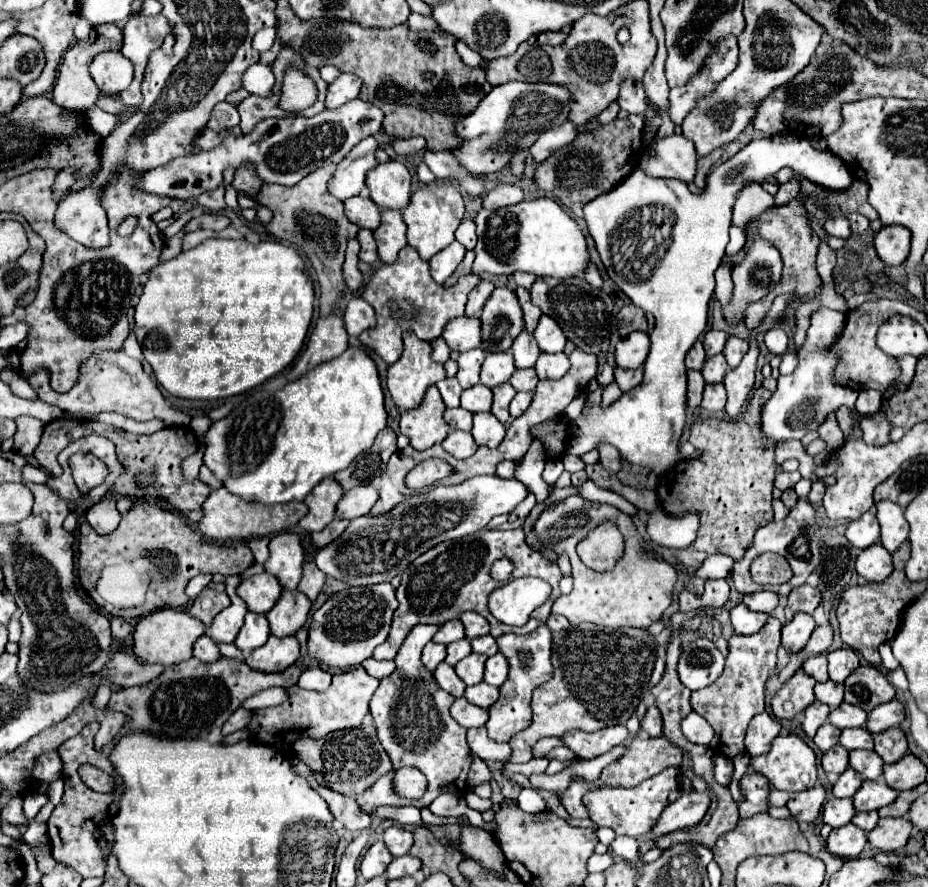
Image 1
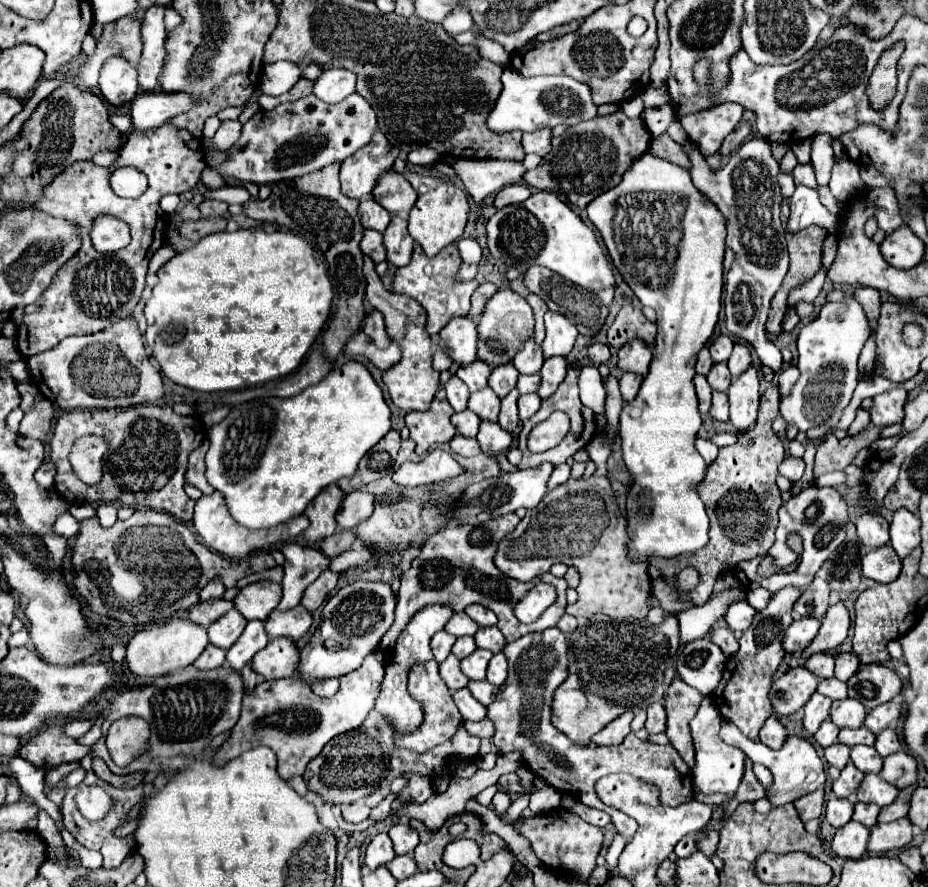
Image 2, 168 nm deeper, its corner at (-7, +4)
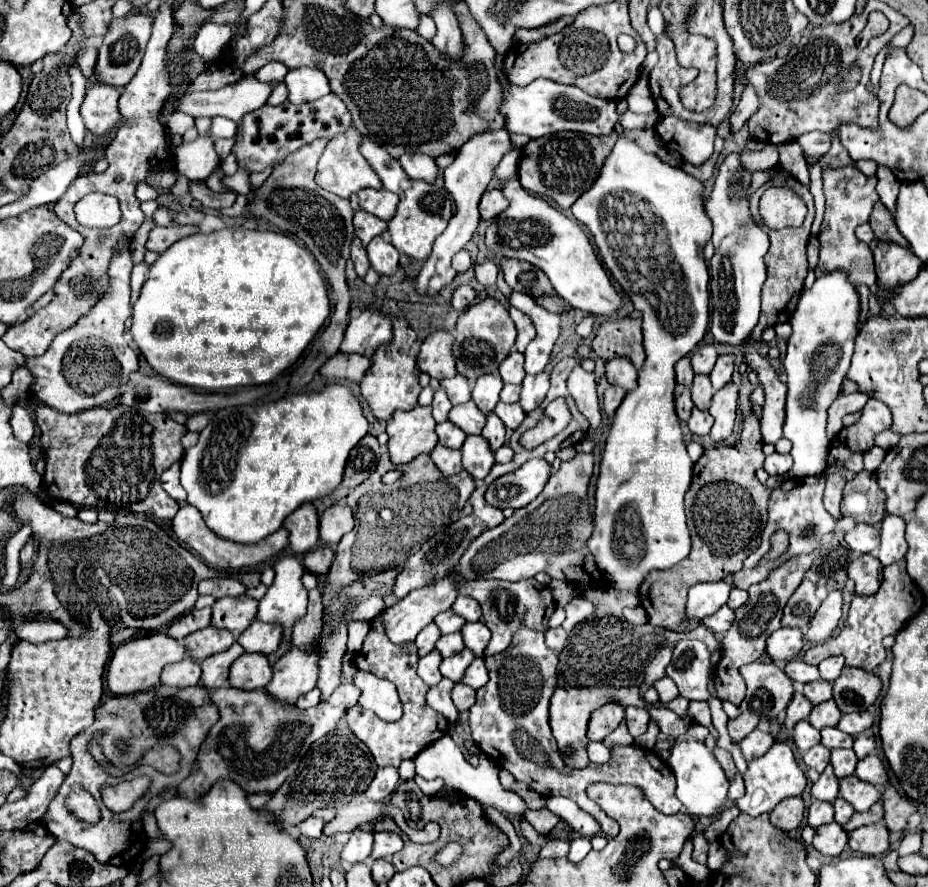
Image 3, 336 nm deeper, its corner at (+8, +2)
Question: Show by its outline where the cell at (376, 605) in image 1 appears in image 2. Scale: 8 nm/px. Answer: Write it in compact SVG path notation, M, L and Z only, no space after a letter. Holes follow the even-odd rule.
M357 581L339 589L325 605L321 627L315 631L307 643L307 649L301 649L299 671L303 681L309 685L313 681L323 681L327 677L341 677L357 669L363 659L377 651L381 637L393 625L395 619L397 595L389 583L383 581Z

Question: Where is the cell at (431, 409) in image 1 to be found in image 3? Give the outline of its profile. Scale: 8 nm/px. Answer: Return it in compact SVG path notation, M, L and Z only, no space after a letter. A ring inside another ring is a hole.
M416 405L412 411L394 411L392 419L388 421L388 427L386 427L386 433L390 437L388 439L390 461L394 465L406 465L414 457L418 457L420 453L430 453L434 449L434 445L438 443L434 427L436 427L436 421L432 417L432 409L430 407Z

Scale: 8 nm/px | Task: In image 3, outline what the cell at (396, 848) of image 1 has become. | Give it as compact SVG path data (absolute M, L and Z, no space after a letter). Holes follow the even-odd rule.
M390 831L374 833L374 851L370 859L390 859L402 847L404 847L404 841L398 833L390 833Z

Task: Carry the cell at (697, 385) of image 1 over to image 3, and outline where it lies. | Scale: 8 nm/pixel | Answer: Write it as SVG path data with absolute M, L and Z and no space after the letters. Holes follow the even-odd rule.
M676 385L676 389L674 389L674 405L676 405L676 415L678 415L678 419L680 419L680 421L688 421L690 411L692 411L692 407L694 407L688 387Z

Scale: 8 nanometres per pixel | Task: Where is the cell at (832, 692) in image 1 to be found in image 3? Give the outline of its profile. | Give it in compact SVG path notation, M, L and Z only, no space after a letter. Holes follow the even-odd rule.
M814 681L814 683L808 683L804 685L804 697L812 703L812 705L818 705L818 703L824 703L828 699L832 699L832 683L828 681Z

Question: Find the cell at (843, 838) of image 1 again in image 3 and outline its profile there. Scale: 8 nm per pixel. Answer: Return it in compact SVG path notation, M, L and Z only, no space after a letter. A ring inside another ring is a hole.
M836 821L816 829L814 849L818 849L822 855L838 857L846 849L846 845L848 845L848 833Z

